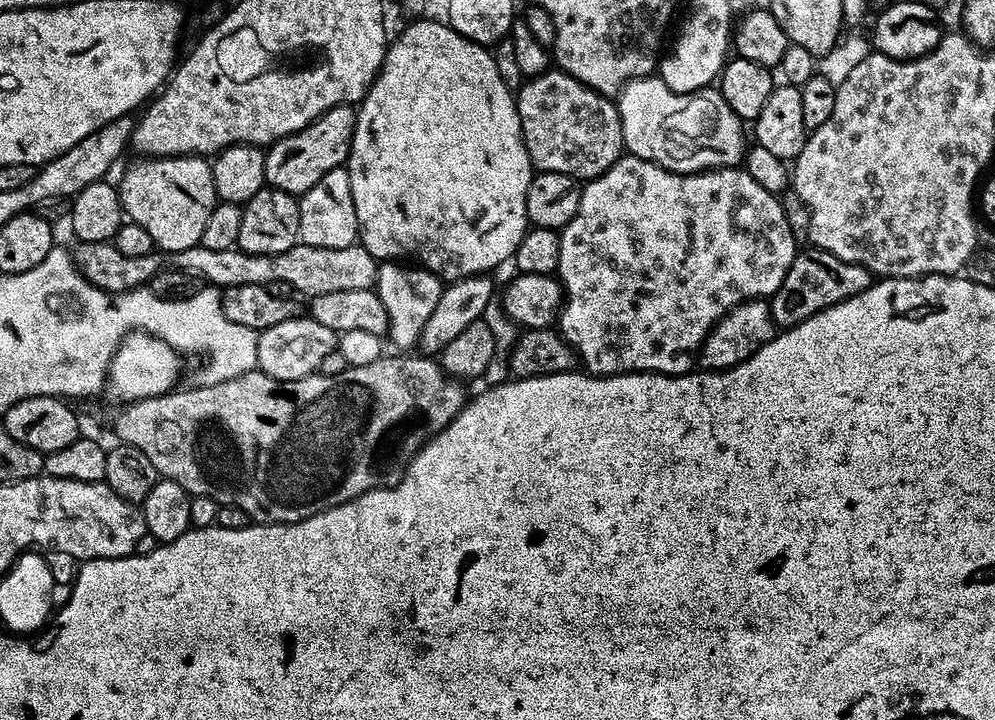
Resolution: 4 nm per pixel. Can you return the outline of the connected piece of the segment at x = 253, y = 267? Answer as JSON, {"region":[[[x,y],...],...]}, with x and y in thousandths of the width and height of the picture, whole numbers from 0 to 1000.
{"region":[[[359,336],[352,342],[344,342],[344,347],[328,347],[327,344],[317,344],[301,338],[291,347],[283,353],[247,353],[240,344],[231,347],[207,347],[203,343],[183,347],[172,351],[172,371],[182,378],[189,378],[193,383],[201,385],[202,390],[216,397],[222,403],[234,400],[235,397],[247,397],[248,394],[263,394],[268,397],[273,392],[289,392],[294,407],[307,406],[310,414],[333,408],[336,403],[368,403],[374,400],[378,392],[380,364],[366,344],[365,339]]]}

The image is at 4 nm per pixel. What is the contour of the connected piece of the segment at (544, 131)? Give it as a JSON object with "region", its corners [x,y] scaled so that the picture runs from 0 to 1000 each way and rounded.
{"region":[[[552,97],[543,106],[528,110],[518,135],[525,192],[539,239],[573,242],[579,250],[590,253],[613,236],[613,231],[628,215],[622,149],[612,135],[604,133],[602,128],[581,114],[581,108],[562,97]]]}

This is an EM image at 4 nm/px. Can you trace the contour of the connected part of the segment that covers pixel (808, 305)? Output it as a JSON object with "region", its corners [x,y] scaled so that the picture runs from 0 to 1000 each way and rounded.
{"region":[[[812,344],[808,349],[801,351],[790,386],[787,388],[786,397],[773,415],[776,446],[784,458],[810,447],[810,442],[852,413],[860,411],[878,392],[876,379],[861,365],[846,364],[844,358],[824,346]]]}

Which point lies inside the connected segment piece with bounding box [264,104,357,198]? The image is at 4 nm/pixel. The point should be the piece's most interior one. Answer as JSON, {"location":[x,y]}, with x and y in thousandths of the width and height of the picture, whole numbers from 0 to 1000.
{"location":[294,228]}

